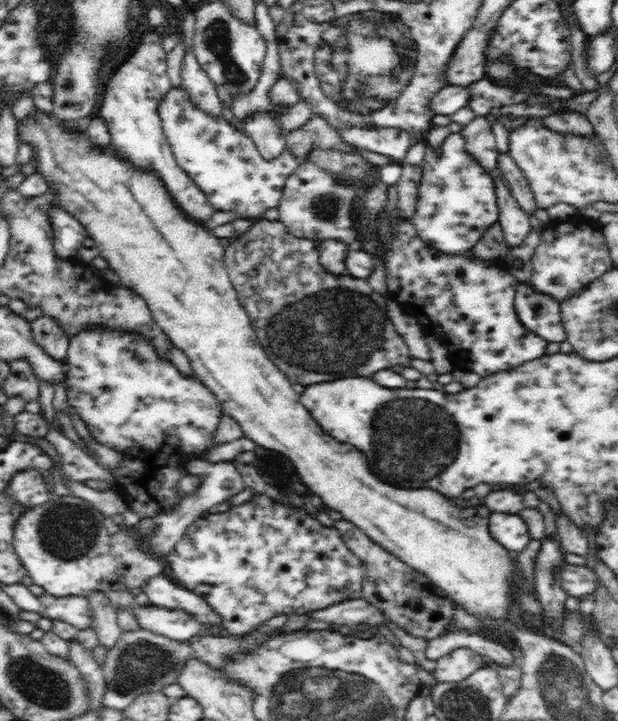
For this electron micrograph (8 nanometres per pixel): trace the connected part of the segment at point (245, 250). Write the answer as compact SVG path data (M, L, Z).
M263 219L253 224L243 235L236 236L236 240L226 246L226 254L224 254L224 264L230 272L230 280L233 287L237 290L238 300L240 304L249 313L250 322L256 332L257 338L260 340L264 352L267 353L269 359L288 377L292 384L302 384L308 386L310 384L320 384L320 382L328 382L330 376L334 374L334 378L348 378L348 376L372 376L378 370L384 368L392 368L396 364L408 364L410 360L409 347L402 339L400 334L396 333L393 322L387 315L388 297L374 291L368 281L362 278L354 278L349 274L330 274L323 269L319 263L319 252L317 249L317 240L308 240L298 238L292 235L282 222L270 221Z

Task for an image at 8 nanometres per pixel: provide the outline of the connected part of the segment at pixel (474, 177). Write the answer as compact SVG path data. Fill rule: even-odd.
M451 133L440 148L426 147L424 160L420 164L422 173L415 186L419 190L418 203L411 223L416 227L416 234L432 248L449 255L461 255L481 239L484 231L498 222L498 199L496 199L495 182L489 172L478 164L465 149L464 139L460 133Z

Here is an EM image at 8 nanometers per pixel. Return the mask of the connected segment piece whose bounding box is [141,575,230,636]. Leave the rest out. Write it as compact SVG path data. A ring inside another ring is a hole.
M164 575L155 577L141 590L148 595L152 605L169 610L182 610L205 626L208 624L217 626L220 631L216 635L230 635L222 626L222 618L206 603L206 600L181 587L174 580L168 580Z

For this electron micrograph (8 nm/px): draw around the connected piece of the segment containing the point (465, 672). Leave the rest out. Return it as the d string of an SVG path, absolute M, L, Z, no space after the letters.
M458 648L436 660L436 670L432 672L437 683L458 683L469 678L476 670L484 667L487 659L469 648Z

